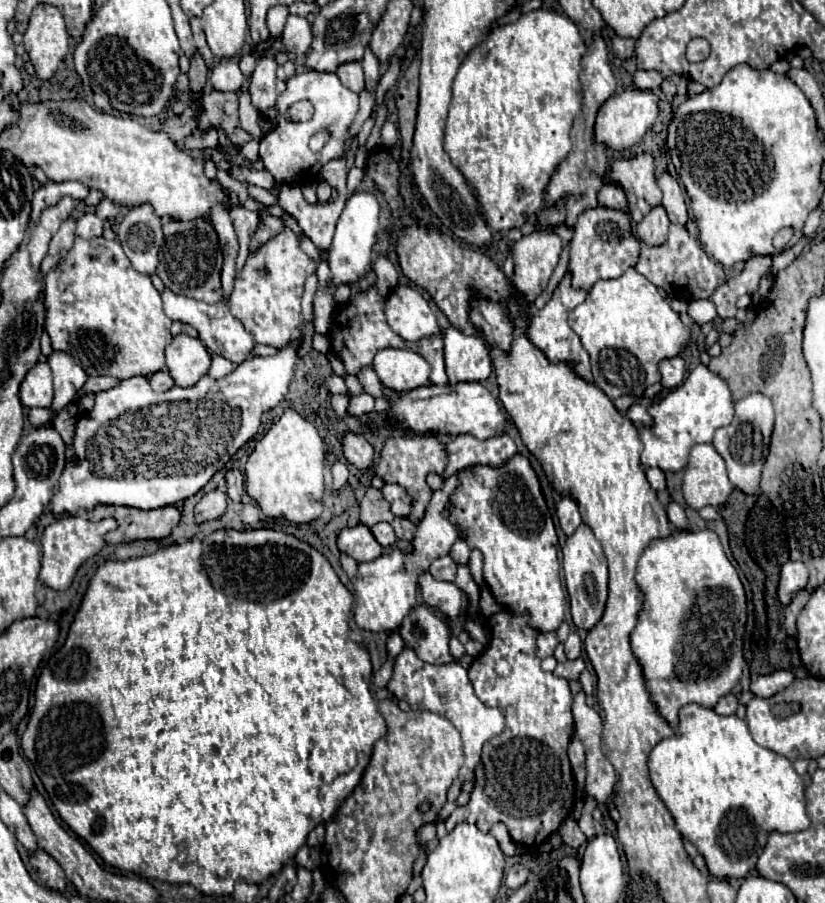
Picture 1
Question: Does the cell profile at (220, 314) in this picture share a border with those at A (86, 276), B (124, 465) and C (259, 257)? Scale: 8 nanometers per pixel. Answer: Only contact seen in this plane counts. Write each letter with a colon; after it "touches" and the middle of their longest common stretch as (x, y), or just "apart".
A: touches (163, 306)
B: touches (245, 361)
C: touches (240, 321)

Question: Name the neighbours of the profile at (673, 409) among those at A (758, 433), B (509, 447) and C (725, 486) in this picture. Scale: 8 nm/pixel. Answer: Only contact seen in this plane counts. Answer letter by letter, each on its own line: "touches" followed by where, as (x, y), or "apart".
A: touches (724, 426)
B: apart
C: touches (692, 448)

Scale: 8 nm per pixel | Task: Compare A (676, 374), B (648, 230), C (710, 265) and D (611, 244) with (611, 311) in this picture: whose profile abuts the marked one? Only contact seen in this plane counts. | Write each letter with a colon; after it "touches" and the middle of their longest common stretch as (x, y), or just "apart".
A: touches (661, 361)
B: apart
C: touches (650, 281)
D: touches (610, 278)

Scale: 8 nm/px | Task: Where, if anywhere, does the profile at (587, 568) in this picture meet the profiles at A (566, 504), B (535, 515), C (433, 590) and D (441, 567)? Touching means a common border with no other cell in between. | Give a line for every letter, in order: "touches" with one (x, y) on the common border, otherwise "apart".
A: touches (574, 531)
B: touches (560, 555)
C: apart
D: apart

